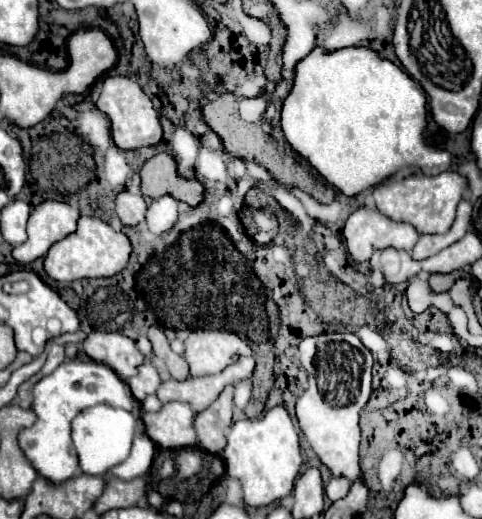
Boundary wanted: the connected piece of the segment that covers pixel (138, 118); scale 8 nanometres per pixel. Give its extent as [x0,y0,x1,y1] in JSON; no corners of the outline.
[97,76,163,150]

